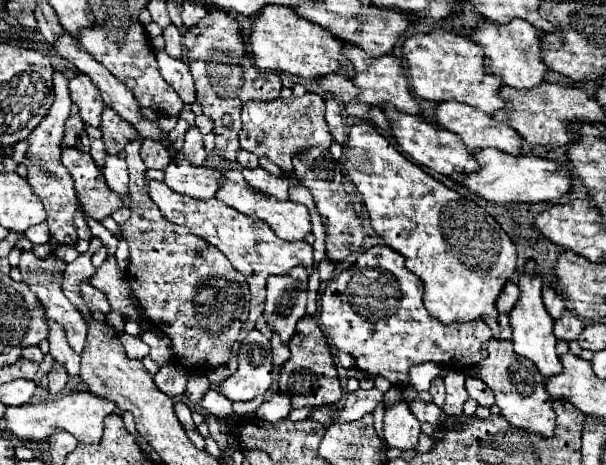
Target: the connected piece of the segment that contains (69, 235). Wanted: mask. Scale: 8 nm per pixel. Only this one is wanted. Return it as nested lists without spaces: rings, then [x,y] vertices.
[[[61,72],[53,74],[53,90],[55,90],[53,108],[49,110],[49,116],[45,116],[45,120],[29,134],[29,146],[27,146],[23,164],[27,166],[29,186],[41,198],[41,202],[47,210],[47,224],[49,224],[51,240],[55,240],[57,244],[75,246],[79,236],[77,236],[77,228],[73,224],[73,214],[79,208],[79,200],[77,200],[77,192],[73,188],[73,180],[71,180],[67,168],[61,164],[61,140],[65,134],[65,120],[69,118],[73,102],[69,98],[67,78]]]

